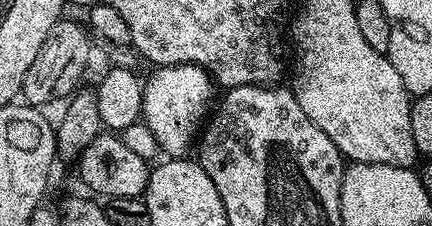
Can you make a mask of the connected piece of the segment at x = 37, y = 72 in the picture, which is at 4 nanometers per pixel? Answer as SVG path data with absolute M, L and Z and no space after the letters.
M61 18L53 30L49 30L41 50L37 50L37 58L33 58L29 70L25 70L21 96L28 105L44 106L43 104L51 104L54 100L66 101L80 87L79 79L91 60L92 37L82 23L79 25L77 21L67 19Z

